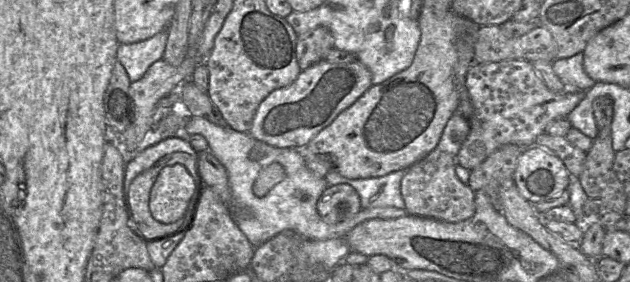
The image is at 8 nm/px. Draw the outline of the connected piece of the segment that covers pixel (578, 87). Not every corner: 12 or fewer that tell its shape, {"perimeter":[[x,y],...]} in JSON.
{"perimeter":[[583,53],[552,62],[566,92],[596,82],[584,71]]}

